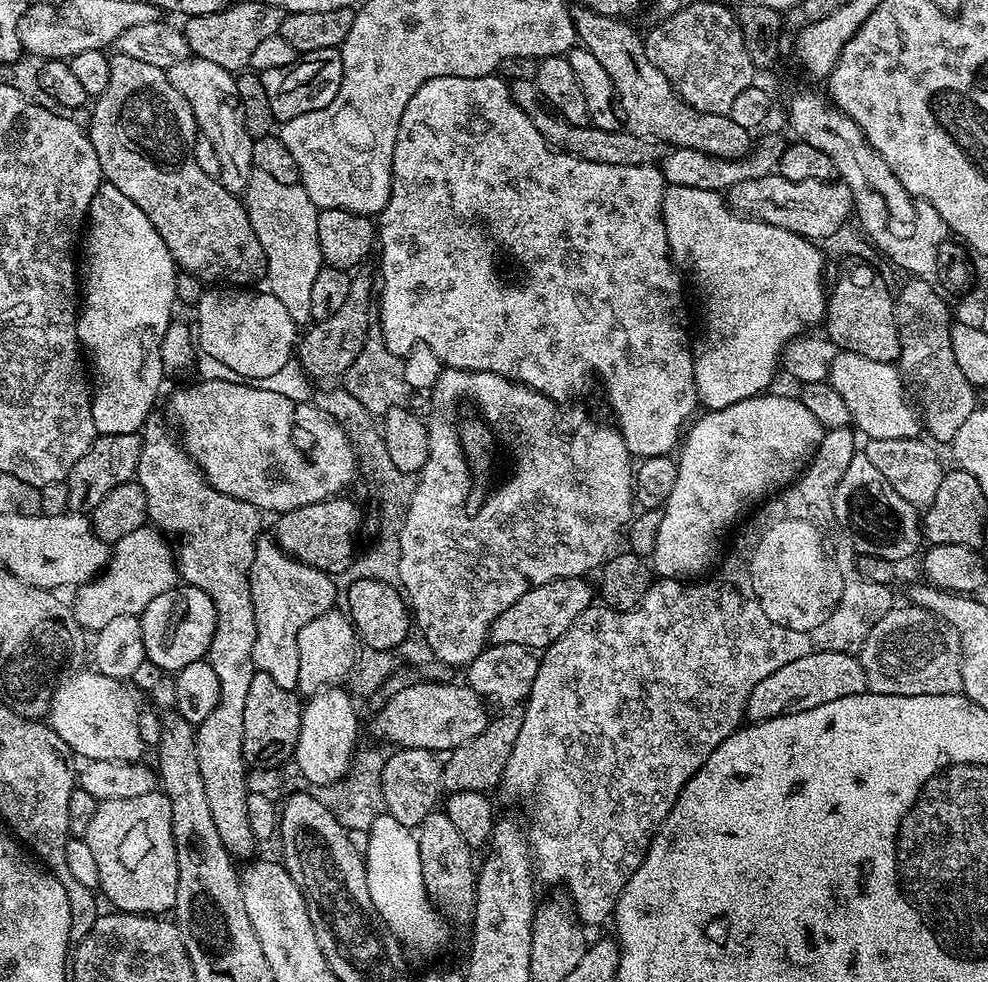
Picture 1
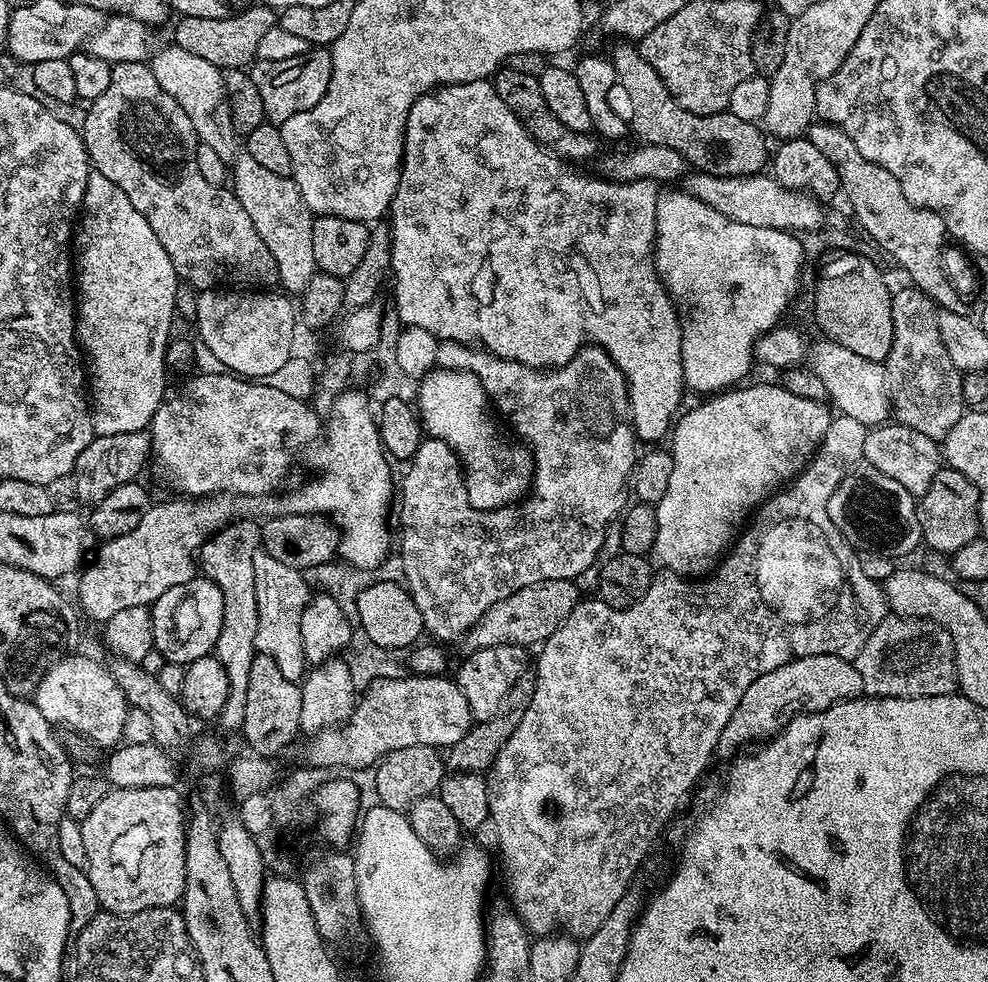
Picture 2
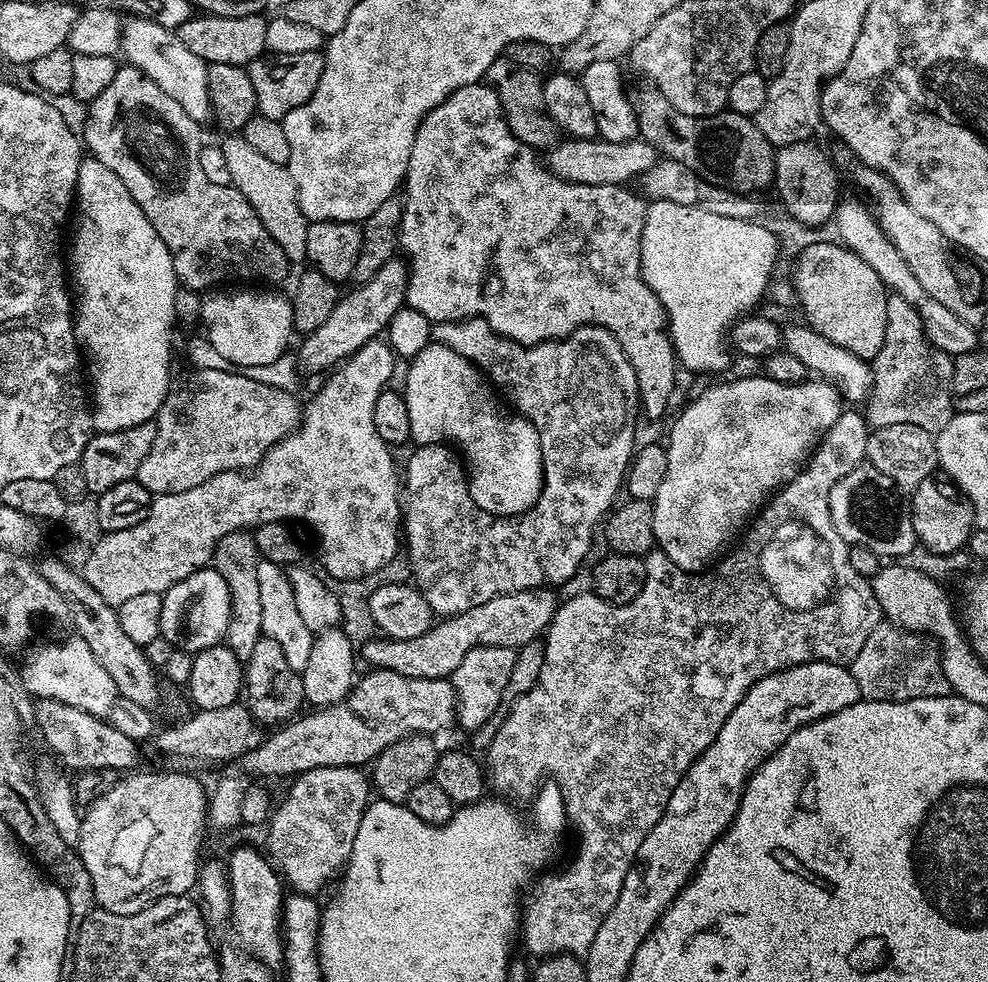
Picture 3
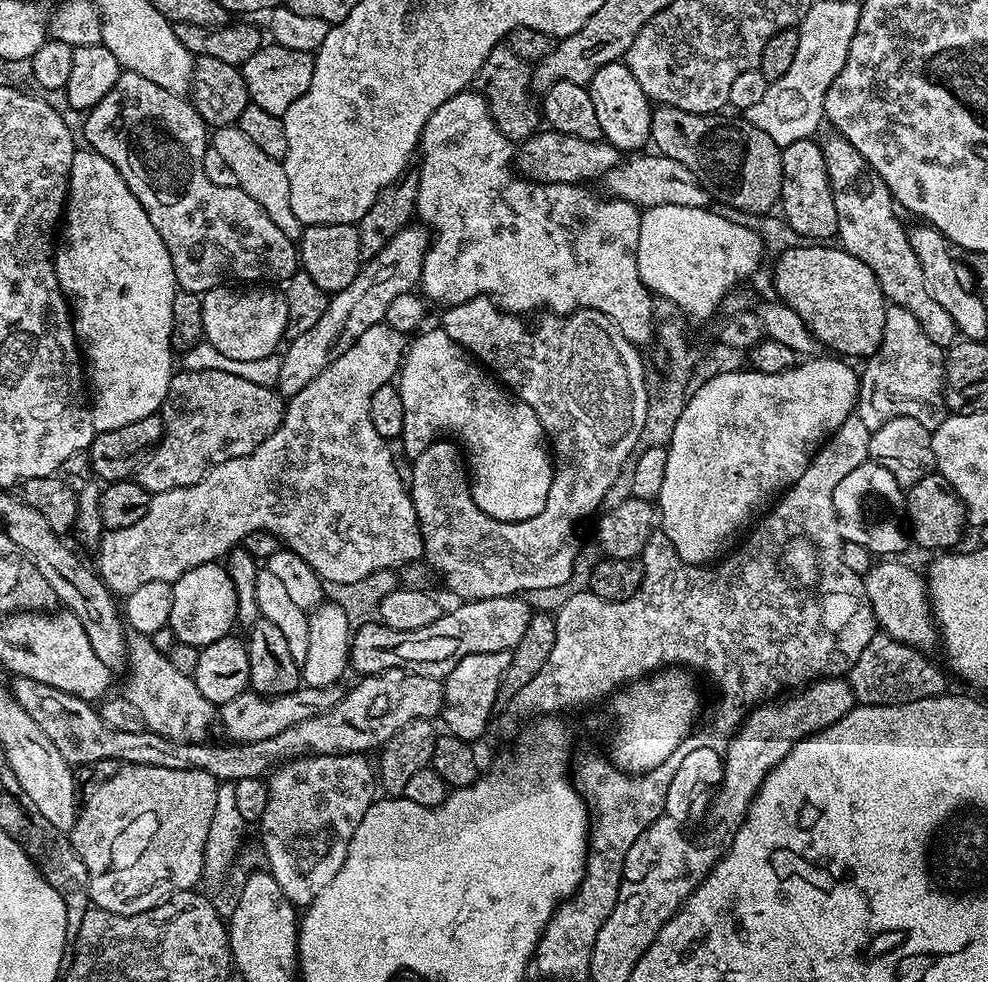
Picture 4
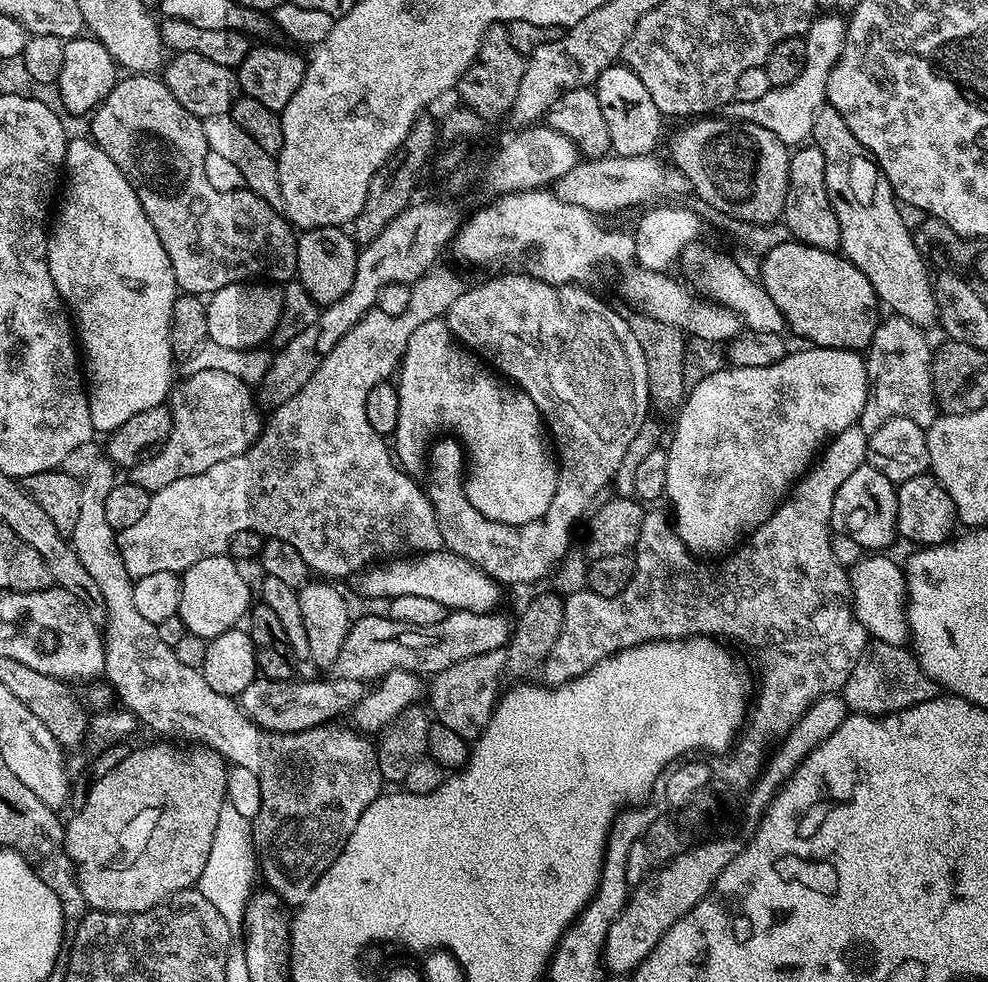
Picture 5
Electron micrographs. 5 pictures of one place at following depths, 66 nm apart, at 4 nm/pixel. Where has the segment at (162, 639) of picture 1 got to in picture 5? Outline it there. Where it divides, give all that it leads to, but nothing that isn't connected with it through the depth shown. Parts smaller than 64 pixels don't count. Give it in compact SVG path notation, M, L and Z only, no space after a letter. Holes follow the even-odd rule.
M221 554L194 562L194 566L180 576L178 615L182 618L187 635L210 641L218 634L237 627L249 615L254 592L248 589L248 580L240 573L240 568L241 565L231 556Z

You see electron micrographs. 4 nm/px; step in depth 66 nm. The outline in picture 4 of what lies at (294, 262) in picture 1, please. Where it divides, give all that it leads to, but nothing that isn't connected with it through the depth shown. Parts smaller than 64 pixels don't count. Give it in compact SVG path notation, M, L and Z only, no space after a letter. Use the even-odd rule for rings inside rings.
M239 126L215 129L210 136L210 146L218 150L220 157L230 166L230 170L234 170L236 187L250 194L250 198L254 198L254 202L258 202L258 206L262 206L262 210L270 214L270 222L274 222L274 226L278 226L282 234L286 234L294 242L299 241L302 225L298 218L294 218L294 210L290 210L290 184L286 182L283 163L270 158L270 154L265 154L253 140L242 134Z

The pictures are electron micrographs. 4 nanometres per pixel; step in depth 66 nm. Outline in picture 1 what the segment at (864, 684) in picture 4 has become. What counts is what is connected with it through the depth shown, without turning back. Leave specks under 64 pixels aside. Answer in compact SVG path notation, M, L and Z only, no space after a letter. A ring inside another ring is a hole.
M907 607L890 609L860 647L858 655L862 670L866 670L868 691L887 696L963 693L958 630L930 610Z

